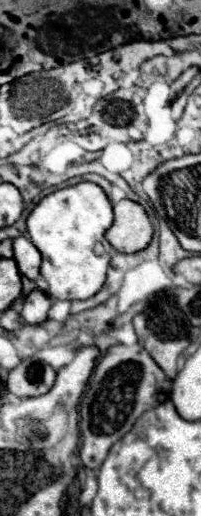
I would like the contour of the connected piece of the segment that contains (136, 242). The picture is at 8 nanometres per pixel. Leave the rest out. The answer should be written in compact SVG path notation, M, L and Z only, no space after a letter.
M121 199L115 203L115 221L105 231L105 237L113 249L121 253L137 253L151 243L153 225L147 217L147 211L139 203Z

